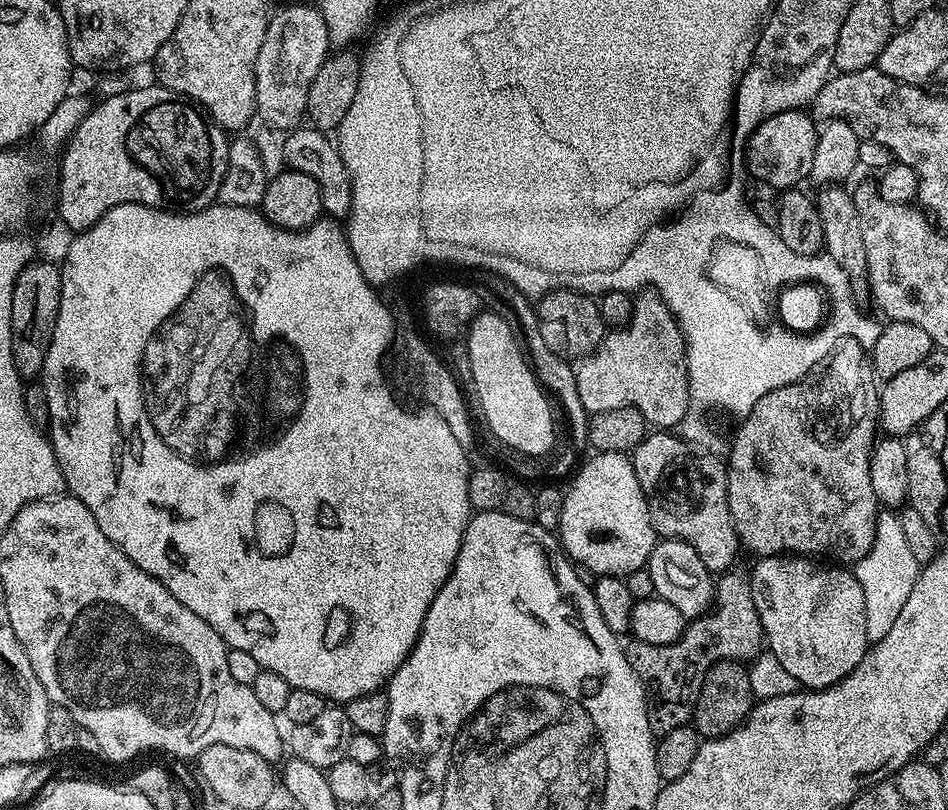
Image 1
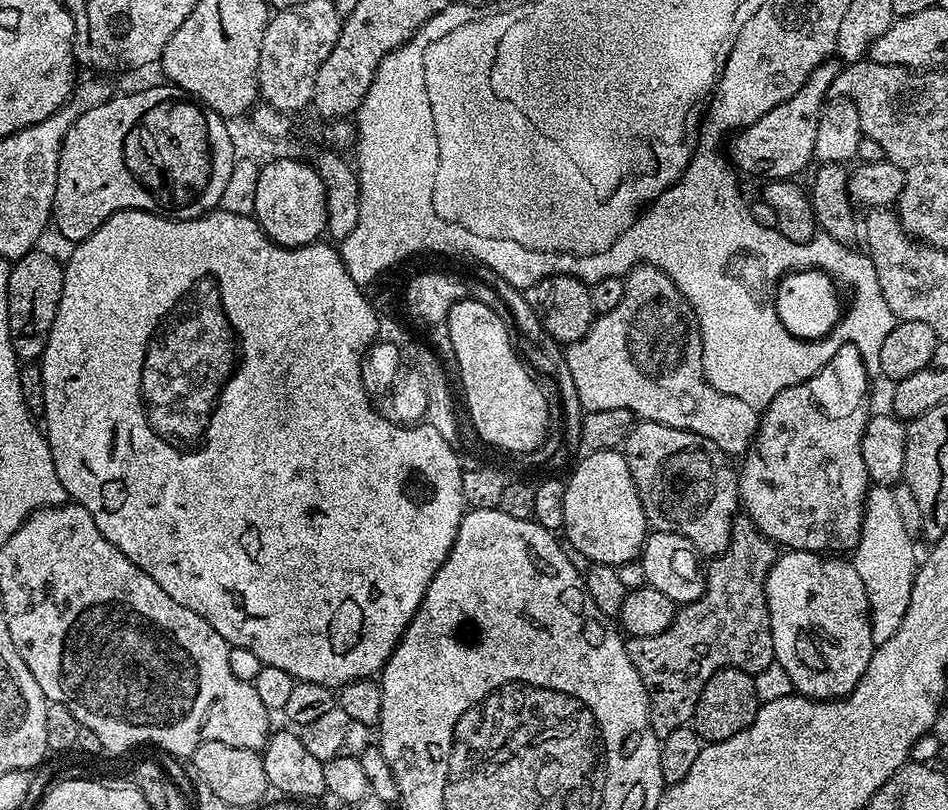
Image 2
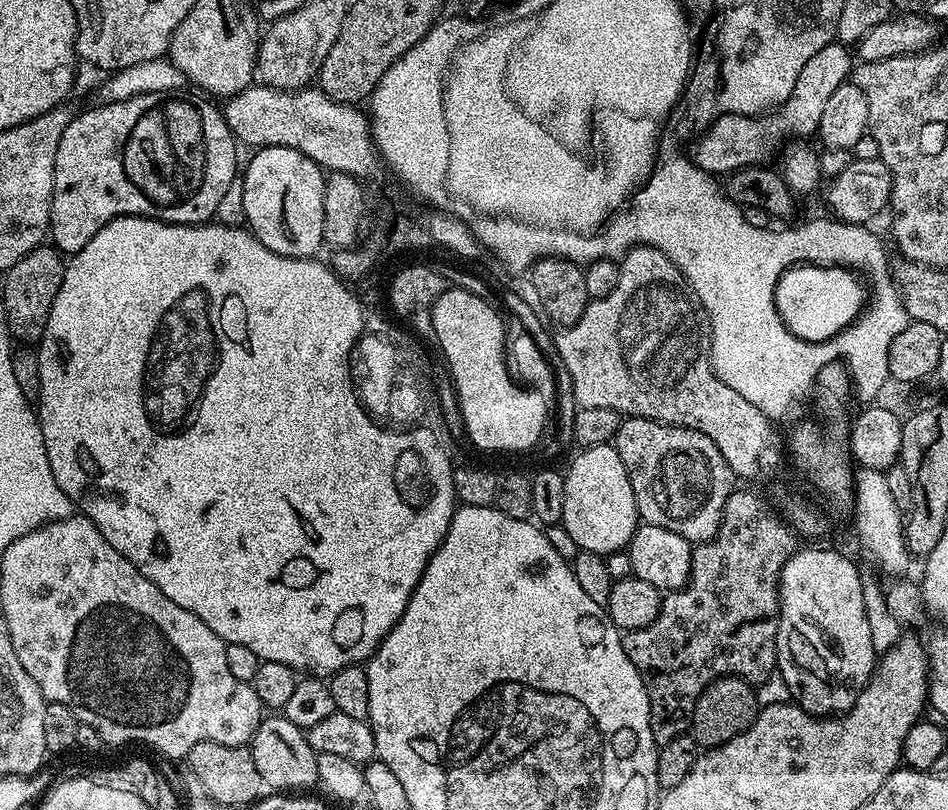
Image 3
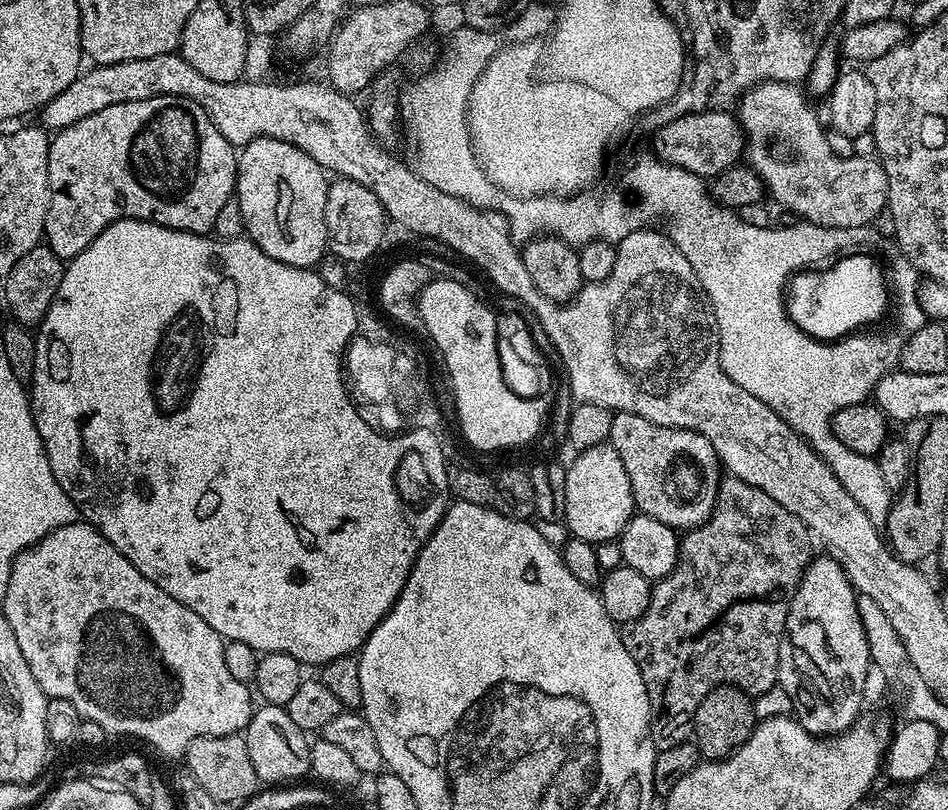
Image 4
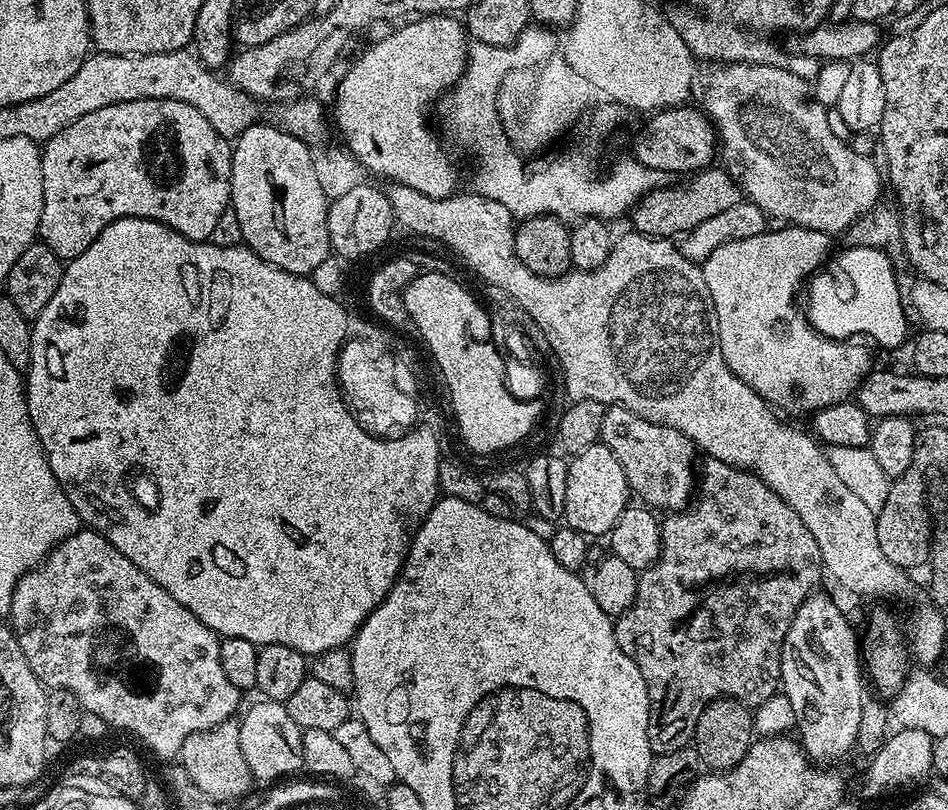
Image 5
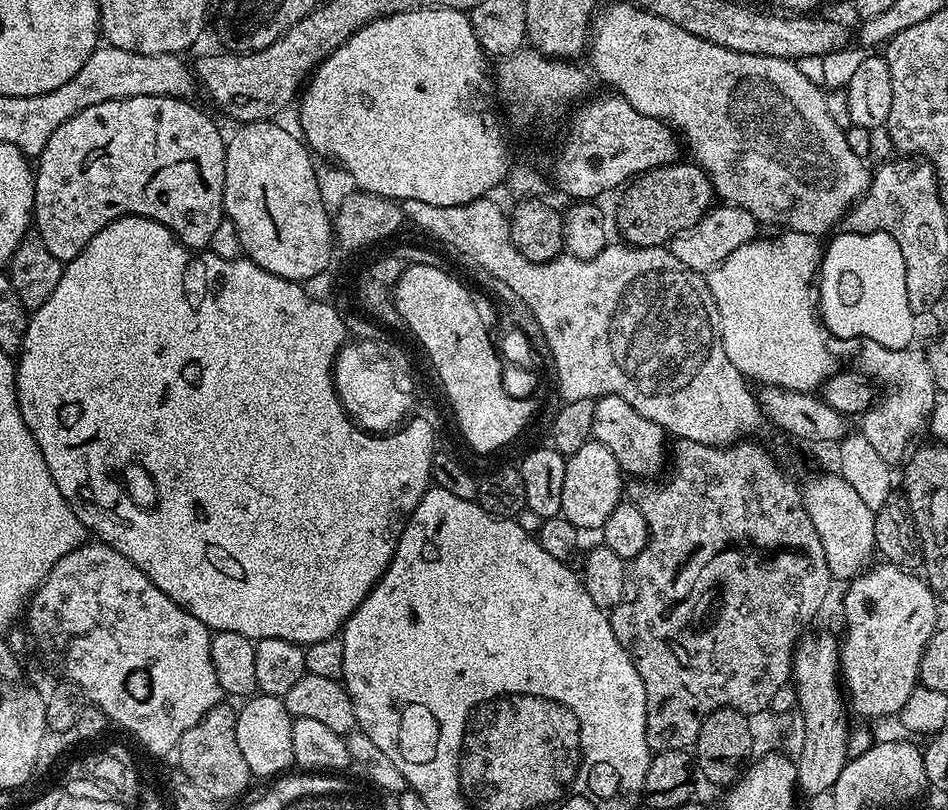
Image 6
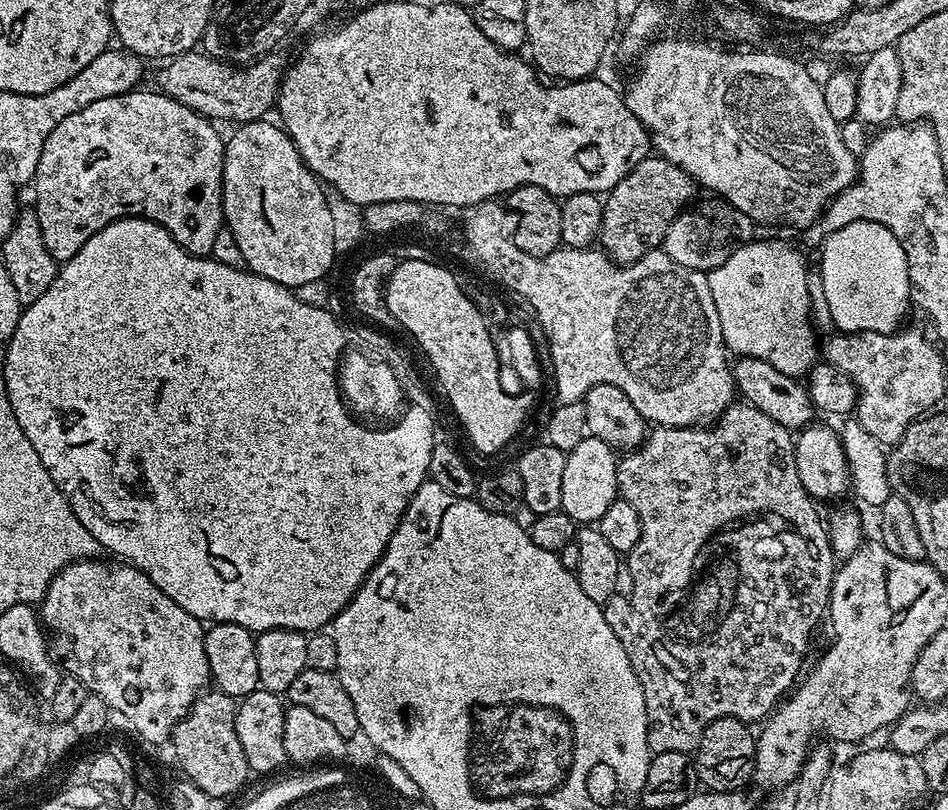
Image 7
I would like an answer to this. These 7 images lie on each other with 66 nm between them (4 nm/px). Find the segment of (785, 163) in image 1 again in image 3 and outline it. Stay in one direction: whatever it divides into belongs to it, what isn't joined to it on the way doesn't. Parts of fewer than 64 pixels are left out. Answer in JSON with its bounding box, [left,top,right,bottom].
[696,42,854,174]

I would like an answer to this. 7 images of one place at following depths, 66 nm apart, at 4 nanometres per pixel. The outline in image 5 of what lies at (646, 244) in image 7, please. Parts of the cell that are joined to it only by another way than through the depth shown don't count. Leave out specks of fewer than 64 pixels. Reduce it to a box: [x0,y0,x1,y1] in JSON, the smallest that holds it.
[630,166,742,238]

